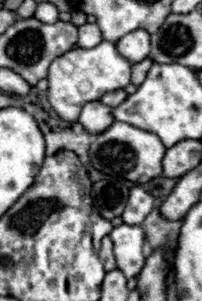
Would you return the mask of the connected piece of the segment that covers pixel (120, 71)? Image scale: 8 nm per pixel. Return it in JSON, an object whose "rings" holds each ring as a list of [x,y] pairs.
{"rings":[[[100,42],[98,46],[84,50],[84,48],[72,48],[64,56],[56,58],[50,64],[48,72],[48,102],[54,108],[54,112],[66,120],[66,122],[76,122],[80,116],[80,110],[86,102],[100,100],[106,92],[126,88],[130,84],[130,68],[128,60],[124,60],[112,42]]]}

